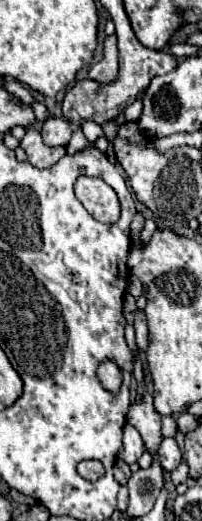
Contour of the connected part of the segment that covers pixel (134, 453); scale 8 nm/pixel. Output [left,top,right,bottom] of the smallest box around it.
[119,425,145,465]

